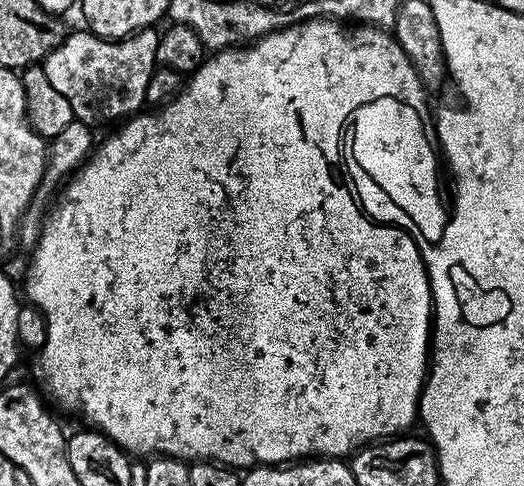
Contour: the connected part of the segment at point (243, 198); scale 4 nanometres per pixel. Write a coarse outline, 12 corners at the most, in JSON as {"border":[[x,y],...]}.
{"border":[[390,31],[208,55],[62,185],[46,395],[132,457],[416,423]]}

